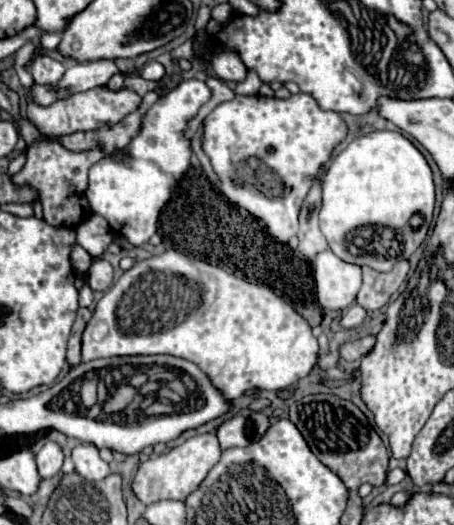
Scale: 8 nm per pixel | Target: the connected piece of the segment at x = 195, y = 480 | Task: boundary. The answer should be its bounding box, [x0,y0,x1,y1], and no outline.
[134,433,220,503]

